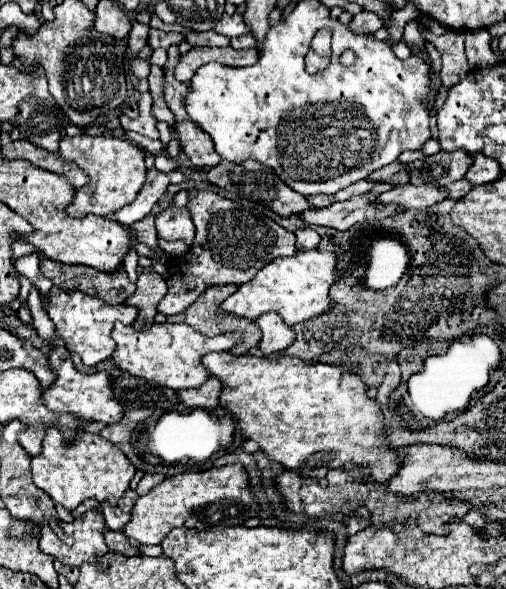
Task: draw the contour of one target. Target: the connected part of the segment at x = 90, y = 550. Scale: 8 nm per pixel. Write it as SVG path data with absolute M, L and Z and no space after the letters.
M89 510L73 522L61 522L59 526L67 536L73 538L73 544L67 546L63 542L43 542L43 548L49 548L49 554L53 554L59 562L67 566L81 566L83 562L95 564L103 554L107 554L107 546L103 540L103 514Z

